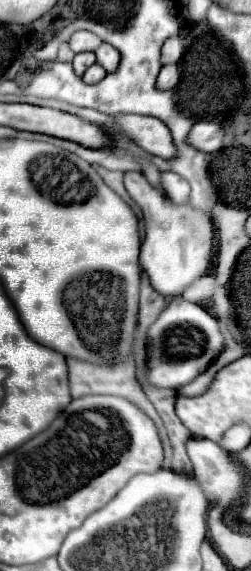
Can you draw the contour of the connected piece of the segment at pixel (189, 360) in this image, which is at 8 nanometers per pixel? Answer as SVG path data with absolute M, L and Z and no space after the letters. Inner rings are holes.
M175 298L153 322L147 334L147 356L151 356L151 370L147 378L151 384L161 388L173 388L189 384L197 374L205 372L209 364L223 350L223 334L219 328L219 320L207 314L201 306L185 302L183 298ZM205 326L205 330L201 330Z

